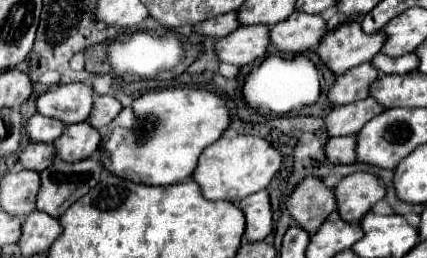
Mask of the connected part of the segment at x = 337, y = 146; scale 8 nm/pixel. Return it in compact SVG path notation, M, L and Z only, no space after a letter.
M356 135L348 137L332 137L326 145L326 155L332 163L356 163Z

